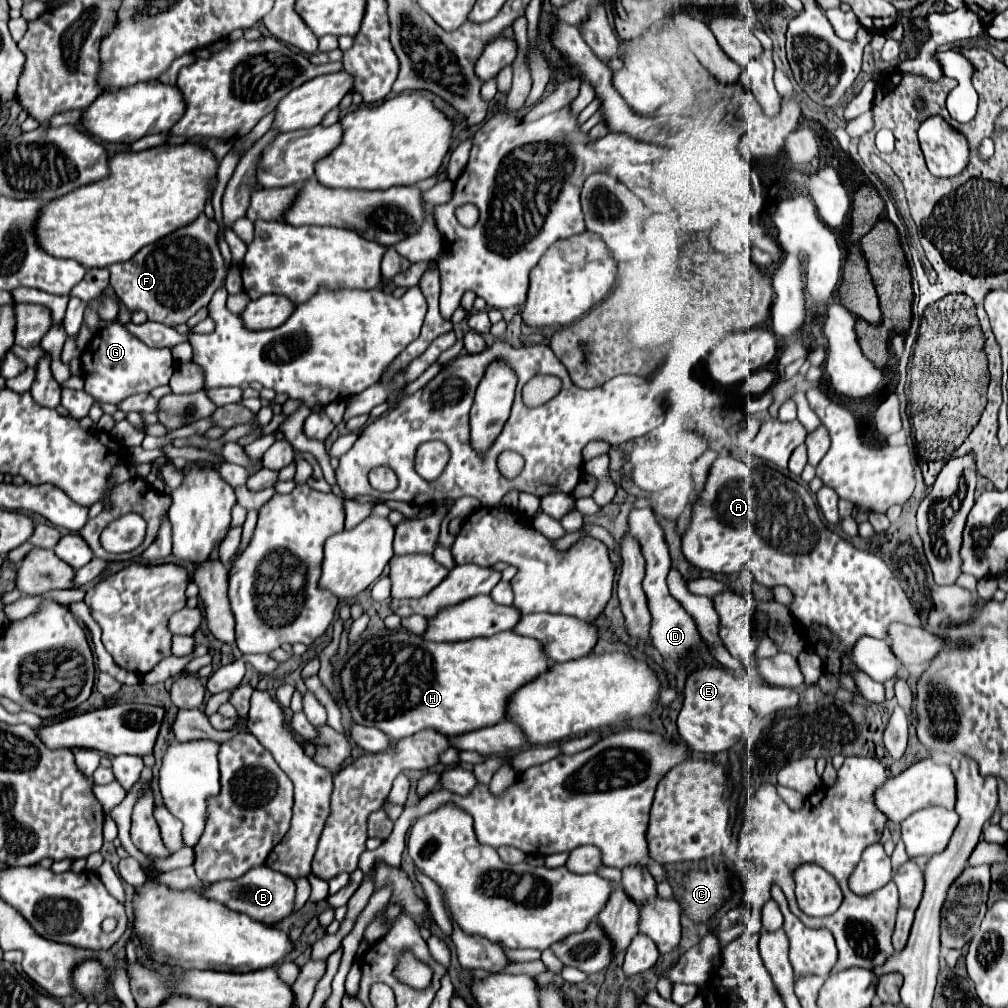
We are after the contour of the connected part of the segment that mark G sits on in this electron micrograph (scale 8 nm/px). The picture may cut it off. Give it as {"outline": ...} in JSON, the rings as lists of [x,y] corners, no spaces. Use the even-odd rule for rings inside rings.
{"outline":[[[114,323],[106,329],[100,329],[82,357],[84,369],[84,391],[96,399],[96,403],[114,403],[118,405],[130,395],[150,393],[158,385],[168,385],[174,373],[174,359],[170,349],[152,349],[130,335],[120,323]]]}

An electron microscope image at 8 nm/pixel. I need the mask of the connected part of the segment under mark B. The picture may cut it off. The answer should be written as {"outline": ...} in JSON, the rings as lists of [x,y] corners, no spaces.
{"outline":[[[266,865],[254,867],[254,869],[250,869],[244,877],[234,879],[234,881],[218,881],[218,883],[212,883],[212,885],[204,891],[204,895],[208,895],[208,899],[220,901],[220,903],[224,903],[226,907],[230,907],[232,911],[246,913],[246,915],[250,915],[252,919],[266,921],[266,923],[270,923],[270,925],[276,925],[276,923],[282,921],[284,917],[292,915],[292,911],[294,911],[294,893],[296,893],[294,881],[292,881],[288,875],[278,873],[278,871],[272,871],[272,869],[266,867]]]}

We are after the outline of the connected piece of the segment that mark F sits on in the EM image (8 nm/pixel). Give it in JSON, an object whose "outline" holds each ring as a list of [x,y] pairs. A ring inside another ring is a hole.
{"outline":[[[198,215],[196,223],[188,223],[188,227],[180,227],[180,231],[172,231],[172,235],[142,247],[128,263],[116,263],[110,269],[110,285],[118,299],[132,311],[144,311],[148,321],[168,327],[186,323],[200,307],[208,305],[224,277],[224,259],[218,249],[218,225],[206,215]]]}

